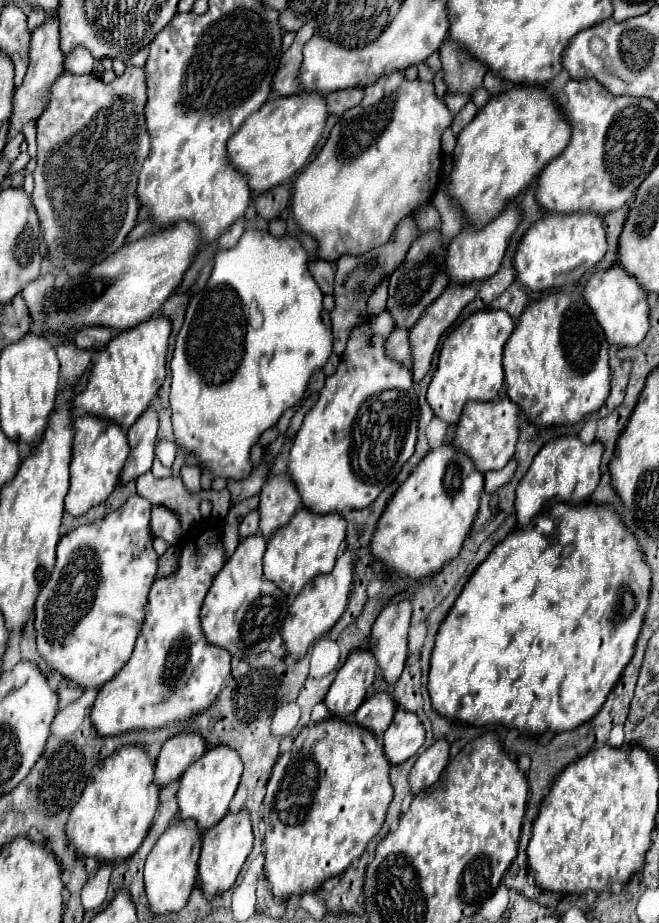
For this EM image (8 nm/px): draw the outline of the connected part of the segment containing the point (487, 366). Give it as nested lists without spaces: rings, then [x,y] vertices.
[[[476,310],[462,324],[458,324],[444,340],[438,368],[428,386],[428,404],[434,414],[448,422],[456,424],[460,420],[462,408],[470,400],[494,400],[504,384],[504,366],[502,350],[510,334],[514,332],[514,320],[506,310]]]

